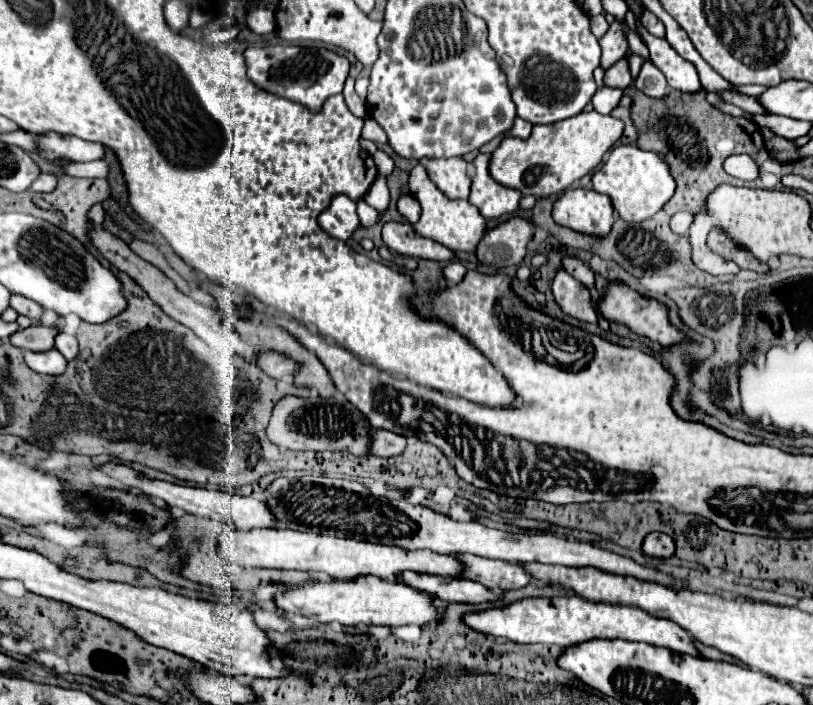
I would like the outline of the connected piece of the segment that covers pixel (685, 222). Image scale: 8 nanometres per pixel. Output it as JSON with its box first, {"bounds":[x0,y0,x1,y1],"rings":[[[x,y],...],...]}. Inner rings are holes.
{"bounds":[670,212,692,234],"rings":[[[676,212],[674,216],[672,216],[672,220],[670,220],[670,228],[676,232],[676,234],[688,234],[688,228],[690,228],[690,224],[692,224],[692,214],[690,212]]]}

